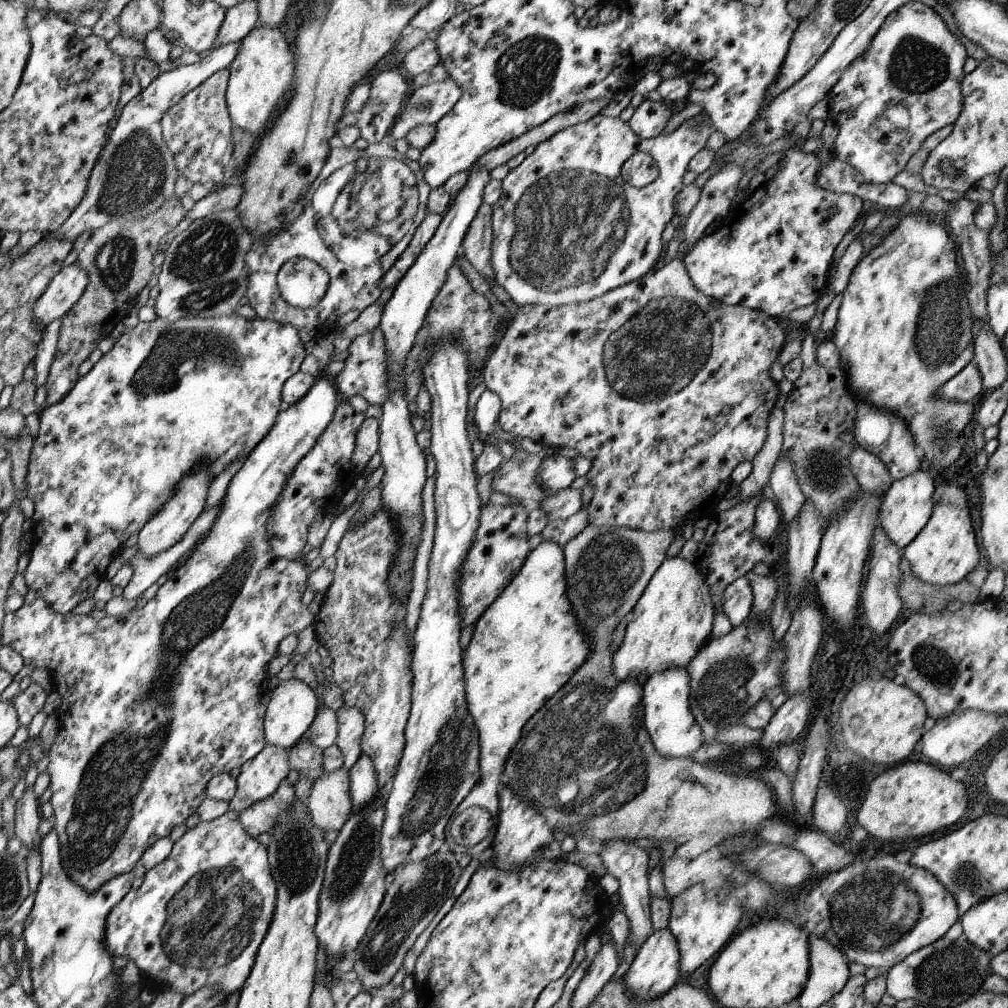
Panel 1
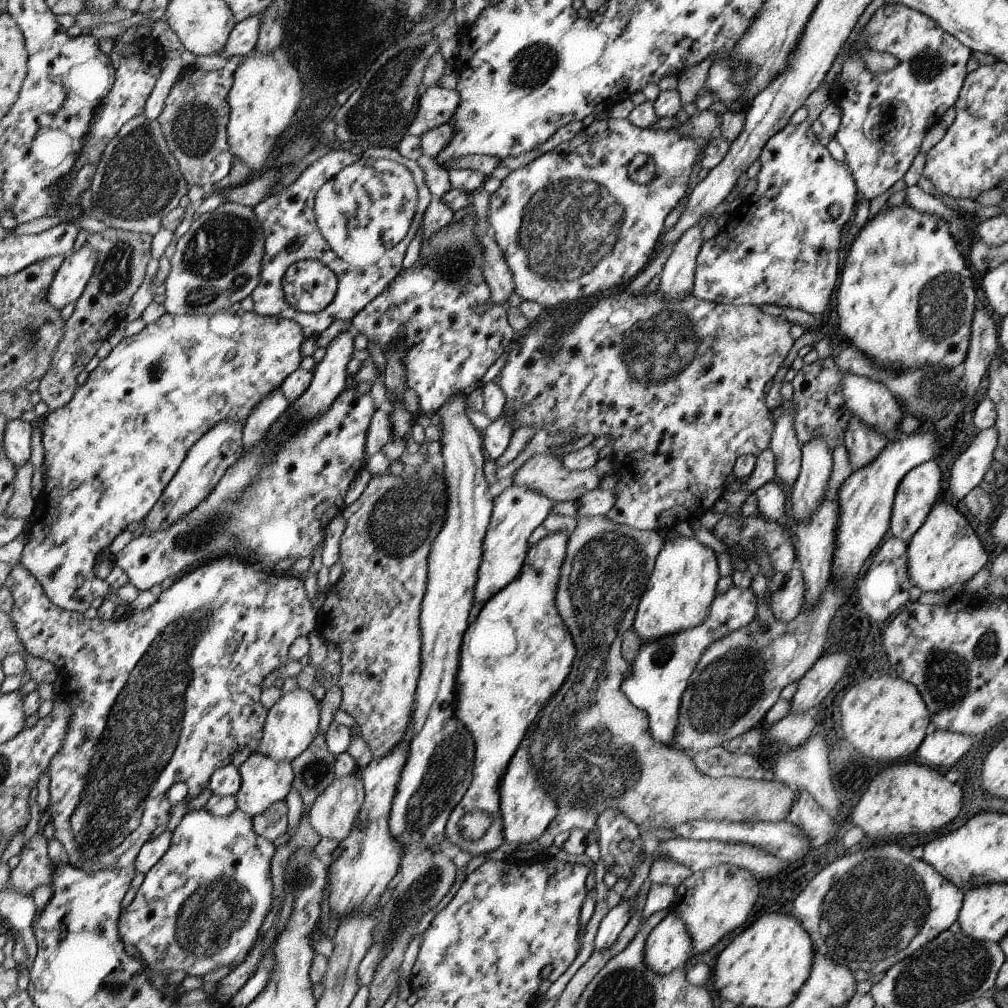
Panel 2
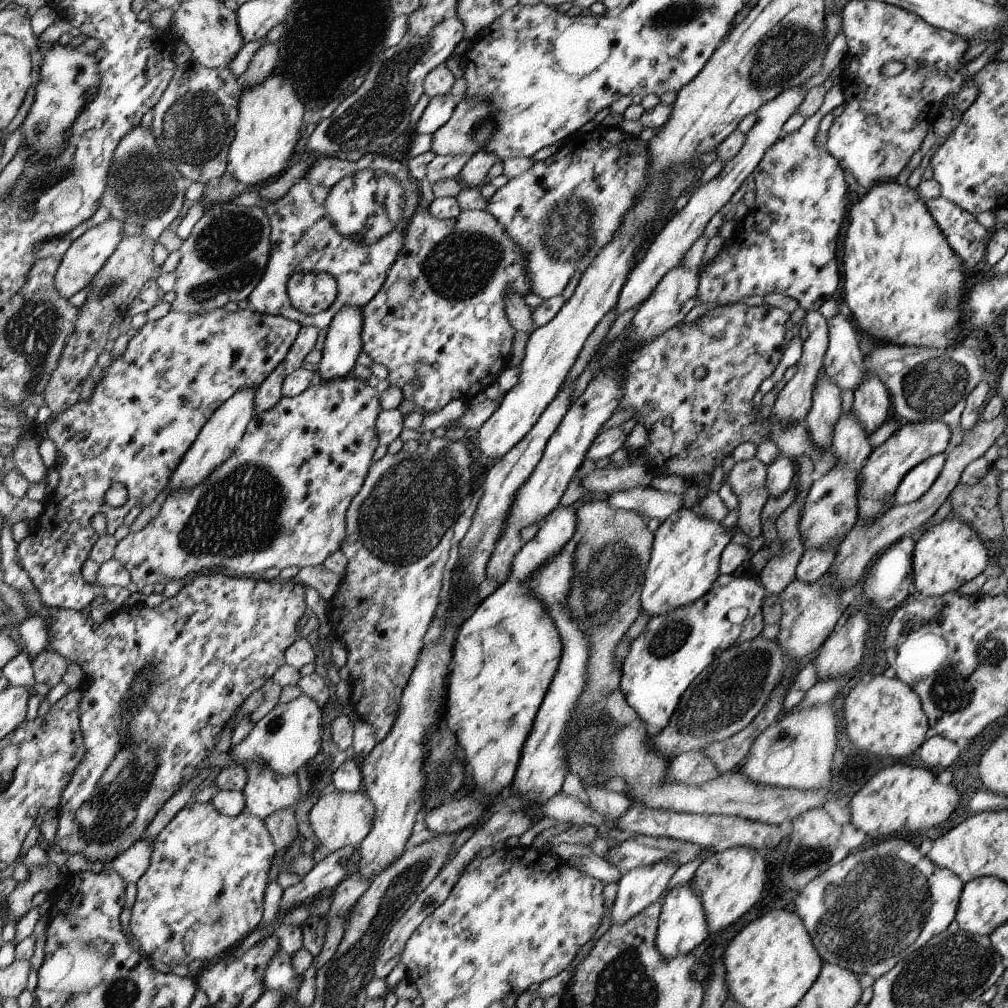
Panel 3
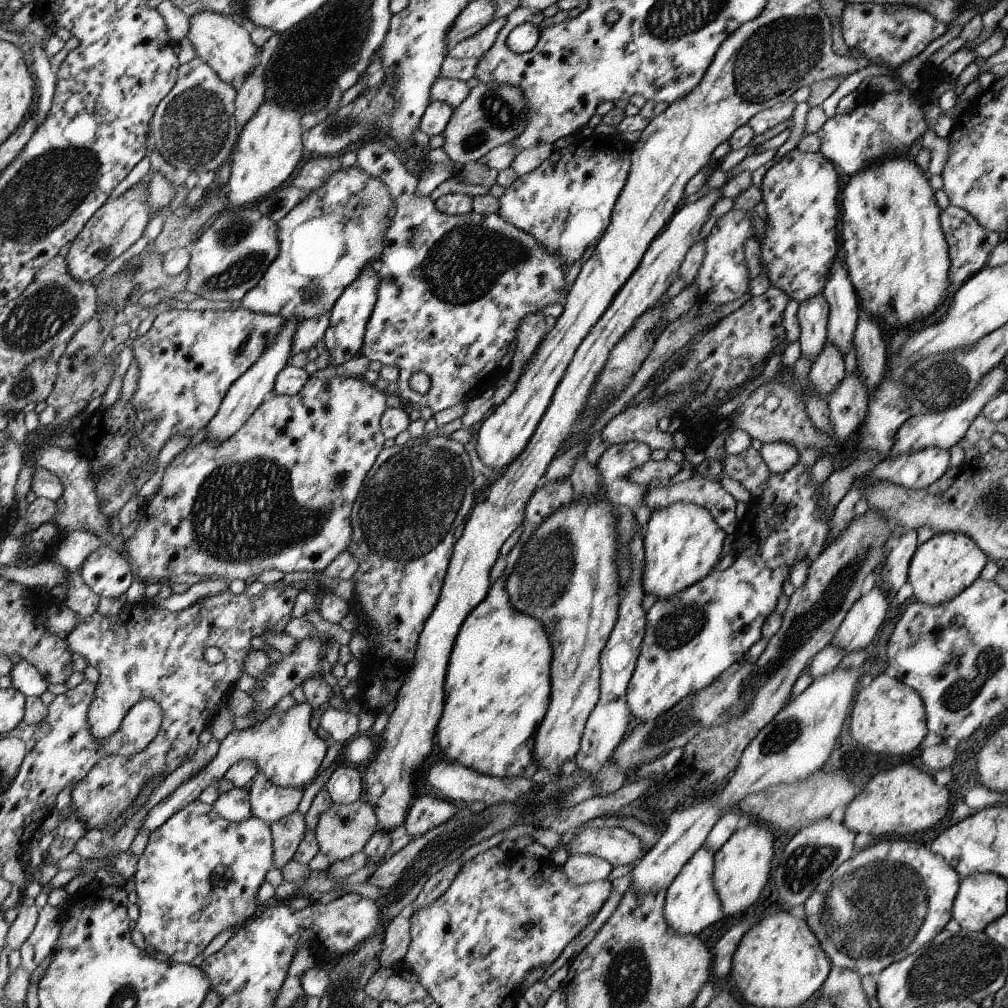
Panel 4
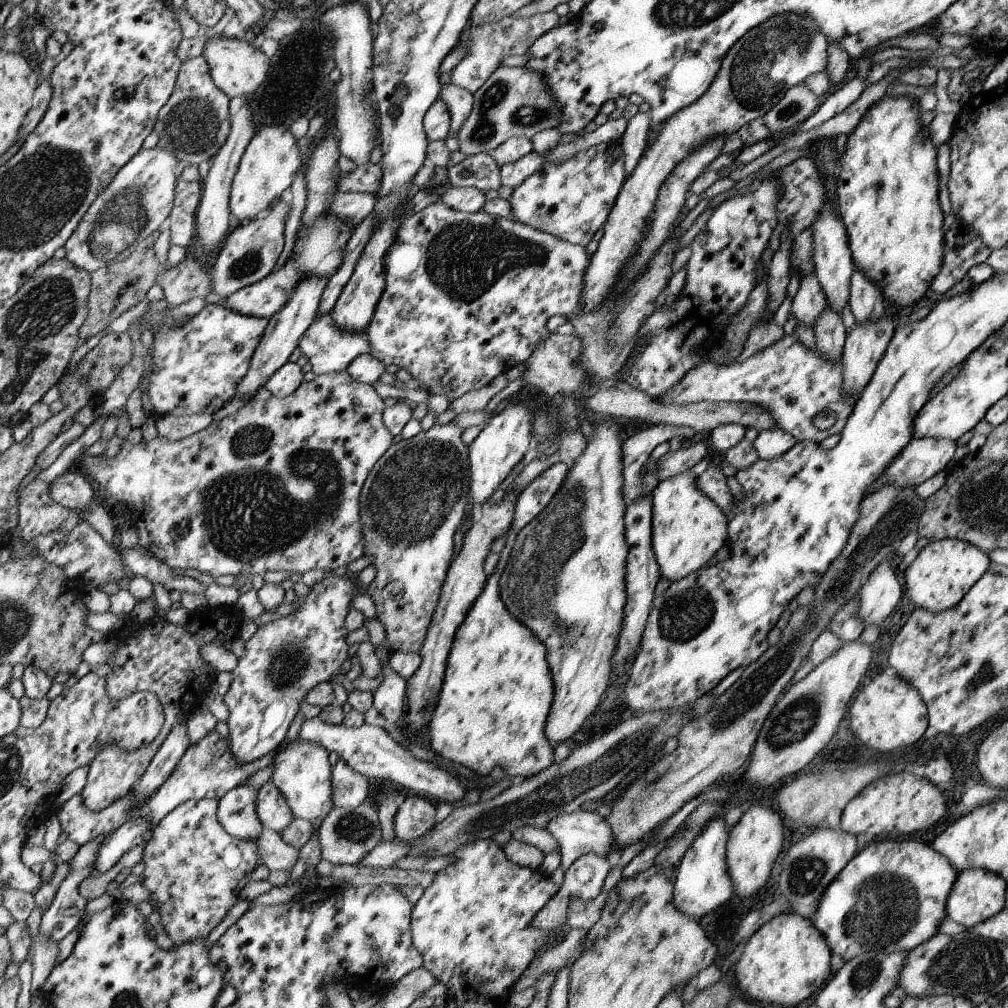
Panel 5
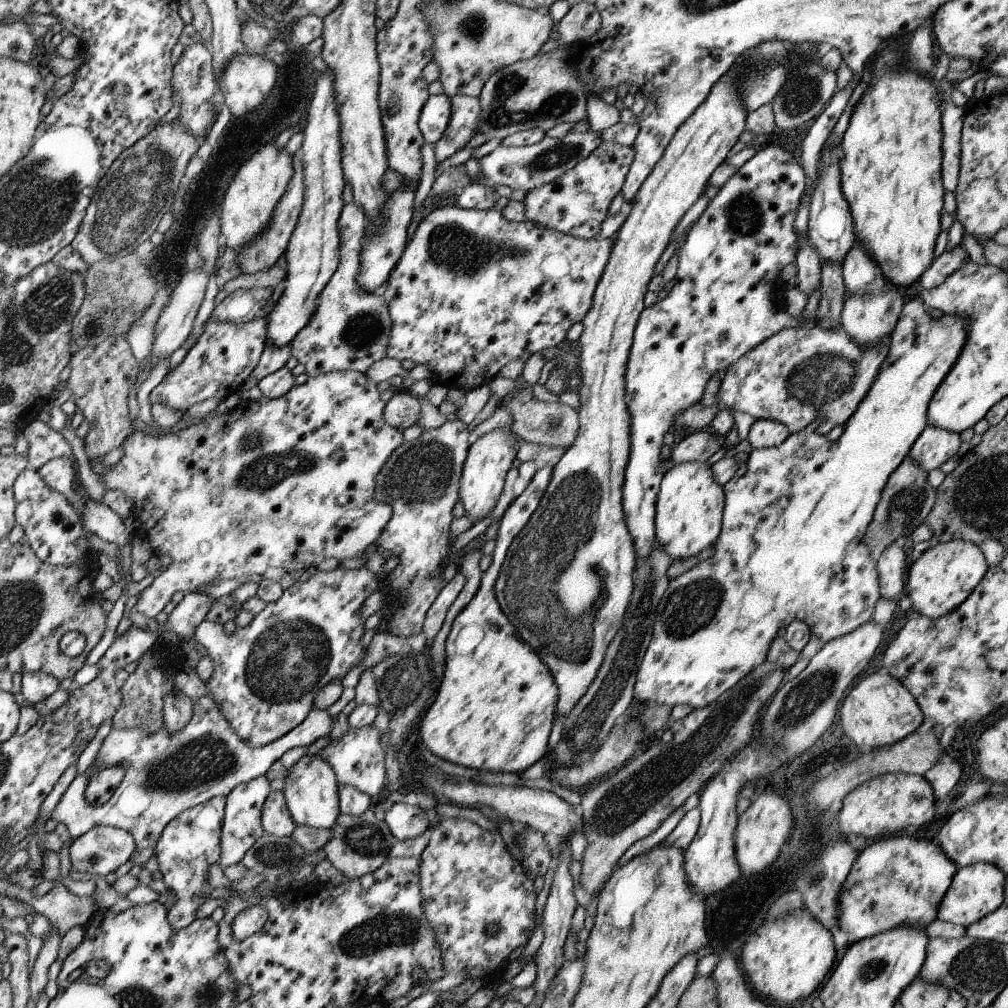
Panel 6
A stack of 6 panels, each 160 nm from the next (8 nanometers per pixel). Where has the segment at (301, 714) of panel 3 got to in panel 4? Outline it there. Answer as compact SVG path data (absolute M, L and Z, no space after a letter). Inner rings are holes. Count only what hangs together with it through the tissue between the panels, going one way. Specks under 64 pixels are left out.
M306 701L296 703L286 711L275 710L261 723L253 727L242 730L234 729L219 744L216 757L195 776L181 784L171 795L156 805L148 814L148 818L146 818L146 822L140 830L148 829L152 832L158 829L173 814L200 798L208 786L222 780L231 766L244 759L256 763L258 770L264 772L278 786L304 790L304 786L316 776L316 772L318 772L318 768L320 768L320 764L324 762L324 756L326 756L326 744L312 730L310 718L312 718L312 708Z

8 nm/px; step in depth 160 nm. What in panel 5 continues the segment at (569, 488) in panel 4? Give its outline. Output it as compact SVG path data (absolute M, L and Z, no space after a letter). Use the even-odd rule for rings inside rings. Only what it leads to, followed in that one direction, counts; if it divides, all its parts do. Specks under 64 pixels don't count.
M560 461L542 472L532 484L519 492L514 510L513 525L506 533L506 543L500 558L506 558L506 554L512 552L512 546L514 546L518 532L548 506L552 496L564 484L564 480L568 476L568 468L569 465Z

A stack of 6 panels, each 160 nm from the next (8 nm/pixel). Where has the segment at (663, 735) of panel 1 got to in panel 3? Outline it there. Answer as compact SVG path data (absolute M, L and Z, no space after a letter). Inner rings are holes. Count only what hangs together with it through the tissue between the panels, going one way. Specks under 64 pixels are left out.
M720 574L717 580L714 581L712 588L710 588L710 590L702 598L696 599L693 603L690 603L685 607L673 610L672 612L660 615L659 617L650 618L646 626L646 630L644 630L644 632L642 632L636 639L631 642L629 651L623 658L623 663L621 664L621 681L619 684L619 689L624 695L626 702L632 706L632 708L638 713L638 716L647 724L651 735L656 734L656 732L660 732L663 728L666 728L666 726L668 726L672 712L676 710L677 706L679 705L683 692L687 689L687 686L690 686L690 684L692 684L692 681L698 676L698 674L701 673L701 670L707 668L707 666L713 661L714 657L717 657L723 650L726 650L731 646L741 645L742 642L752 640L755 636L761 634L763 628L765 627L762 620L762 601L766 595L768 595L767 590L764 588L764 586L761 585L758 577L754 578L754 576L743 577L734 576L733 574ZM742 606L746 608L746 618L744 618L744 621L739 625L732 624L730 620L727 620L727 611L732 610L732 608L734 608L734 610L738 610L738 608L742 608Z

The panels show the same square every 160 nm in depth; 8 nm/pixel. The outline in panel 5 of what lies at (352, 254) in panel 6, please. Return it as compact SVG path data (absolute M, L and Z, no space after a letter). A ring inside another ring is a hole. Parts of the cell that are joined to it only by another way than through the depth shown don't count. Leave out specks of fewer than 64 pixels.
M339 190L332 196L329 213L338 218L346 218L346 222L354 222L356 228L374 211L376 202L378 202L376 194L348 193ZM332 310L326 312L324 316L316 318L306 332L300 342L298 342L300 352L308 358L308 362L312 365L312 370L316 375L332 374L332 372L343 372L358 356L362 354L371 354L372 346L368 341L368 332L346 332L344 328L338 328L334 324L332 318Z

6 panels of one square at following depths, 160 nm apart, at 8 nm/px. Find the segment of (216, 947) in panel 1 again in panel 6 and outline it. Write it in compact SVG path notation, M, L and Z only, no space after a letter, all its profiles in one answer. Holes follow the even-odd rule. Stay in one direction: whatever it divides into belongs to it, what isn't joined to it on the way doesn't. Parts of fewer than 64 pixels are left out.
M214 797L207 803L186 809L170 821L160 840L155 846L153 855L162 872L165 891L174 894L175 900L167 912L168 922L174 930L192 925L200 906L208 899L212 885L206 882L208 868L219 864L221 860L221 828L225 816L225 797Z

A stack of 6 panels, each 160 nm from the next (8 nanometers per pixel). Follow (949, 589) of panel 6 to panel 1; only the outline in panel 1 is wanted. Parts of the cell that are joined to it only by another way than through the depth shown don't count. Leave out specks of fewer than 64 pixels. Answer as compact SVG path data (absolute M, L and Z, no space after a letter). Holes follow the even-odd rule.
M943 484L935 488L933 511L926 526L908 546L902 550L904 562L910 571L931 585L955 585L973 575L980 562L980 552L972 527L968 498L964 490L955 484Z

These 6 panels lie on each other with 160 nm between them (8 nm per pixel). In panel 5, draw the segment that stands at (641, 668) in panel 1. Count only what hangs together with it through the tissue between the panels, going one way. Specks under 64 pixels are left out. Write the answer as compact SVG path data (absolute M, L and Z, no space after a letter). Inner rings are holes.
M690 471L666 478L651 492L652 548L662 578L676 582L705 567L714 554L727 544L727 516L698 486Z

